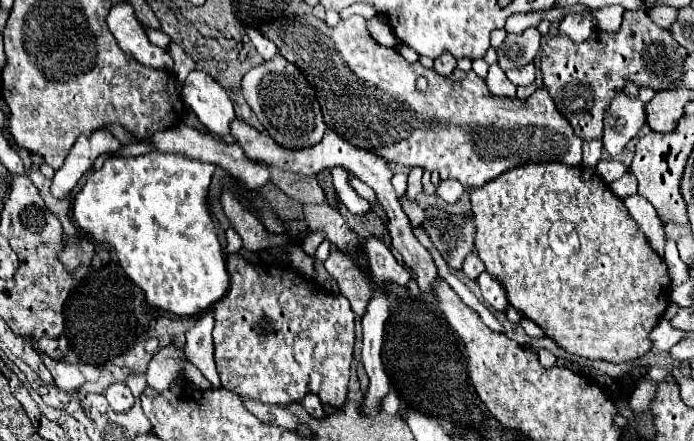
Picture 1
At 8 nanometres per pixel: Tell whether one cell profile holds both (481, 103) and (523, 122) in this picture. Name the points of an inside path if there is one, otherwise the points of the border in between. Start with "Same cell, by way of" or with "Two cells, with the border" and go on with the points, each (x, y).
Same cell, by way of (502, 114)

